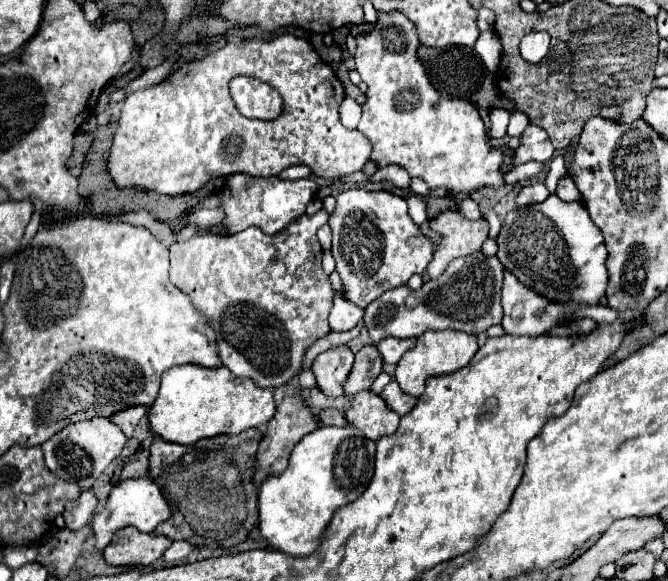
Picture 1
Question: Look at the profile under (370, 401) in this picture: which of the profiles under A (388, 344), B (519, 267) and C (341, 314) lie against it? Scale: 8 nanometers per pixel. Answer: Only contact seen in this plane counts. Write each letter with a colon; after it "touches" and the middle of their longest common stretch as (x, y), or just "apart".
A: apart
B: apart
C: apart

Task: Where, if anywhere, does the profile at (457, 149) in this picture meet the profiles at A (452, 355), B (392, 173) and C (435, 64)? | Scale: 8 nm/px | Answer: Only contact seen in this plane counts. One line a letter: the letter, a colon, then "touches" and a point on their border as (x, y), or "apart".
A: apart
B: touches (397, 165)
C: touches (431, 83)

